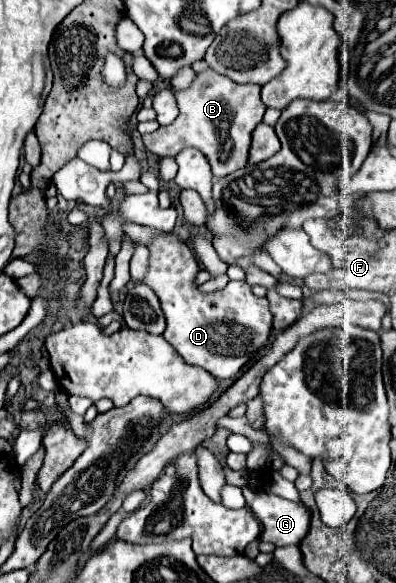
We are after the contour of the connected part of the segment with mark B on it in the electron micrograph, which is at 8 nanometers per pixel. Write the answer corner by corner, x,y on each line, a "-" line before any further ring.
207,69
197,75
189,89
175,91
179,117
171,125
143,135
143,143
147,151
161,157
175,157
185,147
197,147
209,159
213,175
227,177
247,165
251,133
265,113
259,91
259,85
237,85
225,75

